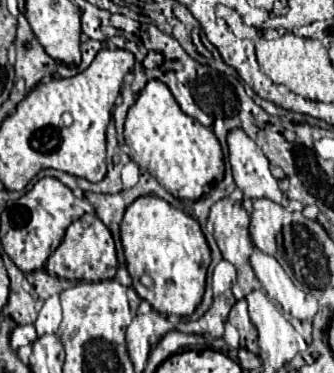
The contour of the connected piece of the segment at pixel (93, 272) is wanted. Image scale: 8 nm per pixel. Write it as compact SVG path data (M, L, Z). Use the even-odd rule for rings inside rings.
M82 215L68 229L58 249L48 257L46 271L70 281L104 281L112 279L118 269L114 239L108 227L96 215Z

